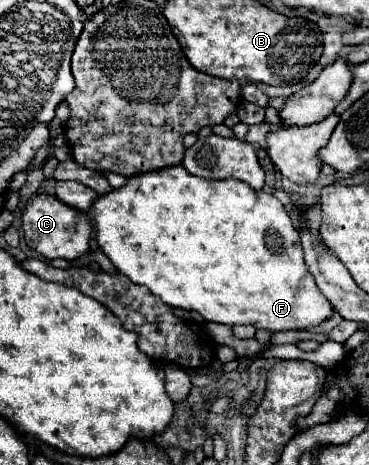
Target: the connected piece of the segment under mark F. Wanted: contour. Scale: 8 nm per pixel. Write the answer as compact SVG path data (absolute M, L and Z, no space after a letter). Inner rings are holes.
M175 165L175 167L167 167L163 171L151 171L147 175L135 175L131 179L127 179L125 187L113 189L111 193L101 195L87 215L97 223L97 243L103 249L103 253L111 259L111 263L117 267L117 271L127 275L133 283L145 285L153 295L161 297L163 303L167 303L175 309L197 311L197 313L203 315L205 321L223 323L223 325L231 325L231 327L233 325L253 325L257 329L267 329L267 331L289 331L289 329L299 331L299 329L317 327L317 325L329 321L335 313L335 307L317 289L315 279L313 279L313 275L309 273L309 269L303 261L303 249L301 249L301 243L299 243L299 233L293 227L291 217L287 215L281 201L275 195L271 195L263 189L255 191L255 189L247 187L247 183L239 183L235 179L227 179L227 181L199 179L199 177L187 173L185 167Z

